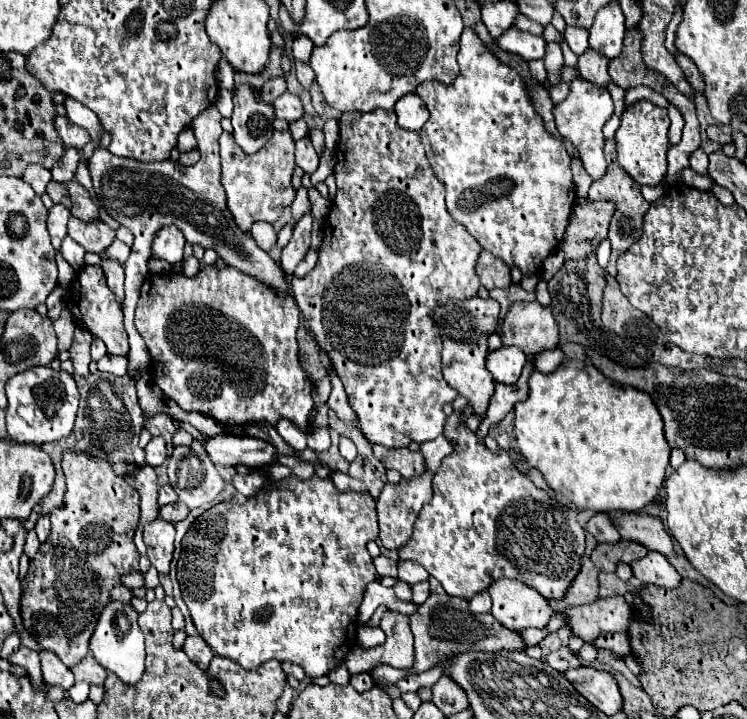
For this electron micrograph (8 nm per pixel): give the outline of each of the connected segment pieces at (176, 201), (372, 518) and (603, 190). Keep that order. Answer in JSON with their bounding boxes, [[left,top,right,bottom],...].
[[89,104,287,378],[177,476,379,678],[587,138,649,276]]

